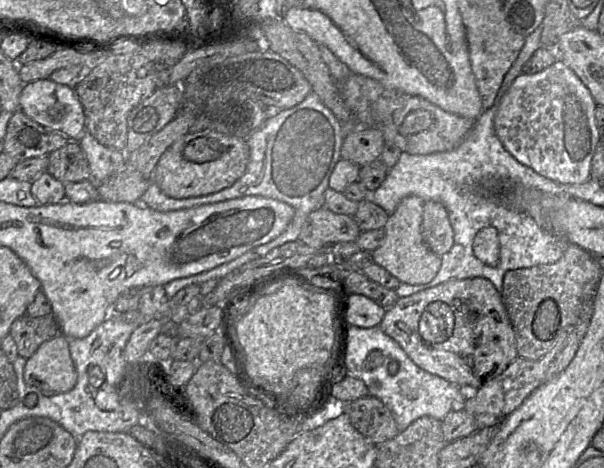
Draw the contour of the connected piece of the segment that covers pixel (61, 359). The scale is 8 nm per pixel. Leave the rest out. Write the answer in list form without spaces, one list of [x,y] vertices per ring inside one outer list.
[[[60,334],[43,343],[35,354],[27,359],[24,378],[28,385],[47,396],[71,391],[77,383],[77,371],[70,353],[69,339]]]

